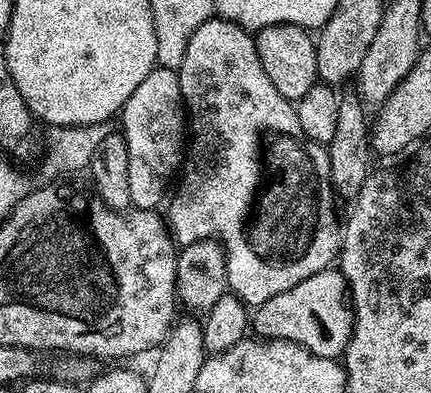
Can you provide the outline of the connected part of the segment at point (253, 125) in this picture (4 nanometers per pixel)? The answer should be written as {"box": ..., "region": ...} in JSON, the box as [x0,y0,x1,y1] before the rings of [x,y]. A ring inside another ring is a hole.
{"box":[167,17,342,309],"region":[[[214,17],[203,21],[203,25],[199,25],[199,29],[191,33],[191,41],[187,41],[187,53],[183,53],[183,65],[177,68],[176,73],[181,86],[181,98],[191,120],[191,134],[187,139],[187,158],[184,160],[183,170],[167,199],[167,207],[169,203],[167,226],[174,240],[181,245],[212,240],[215,237],[224,248],[228,290],[242,303],[256,309],[271,301],[271,297],[279,297],[279,293],[287,293],[287,289],[299,285],[299,281],[307,281],[307,277],[326,270],[332,264],[329,262],[332,259],[334,262],[338,258],[341,250],[342,228],[339,226],[339,219],[337,223],[336,213],[333,212],[335,192],[331,185],[328,150],[322,144],[311,141],[307,133],[303,133],[302,127],[299,126],[296,106],[282,97],[279,89],[271,85],[271,77],[267,77],[266,71],[263,70],[257,52],[256,38],[237,23],[232,23],[230,19]]]}

